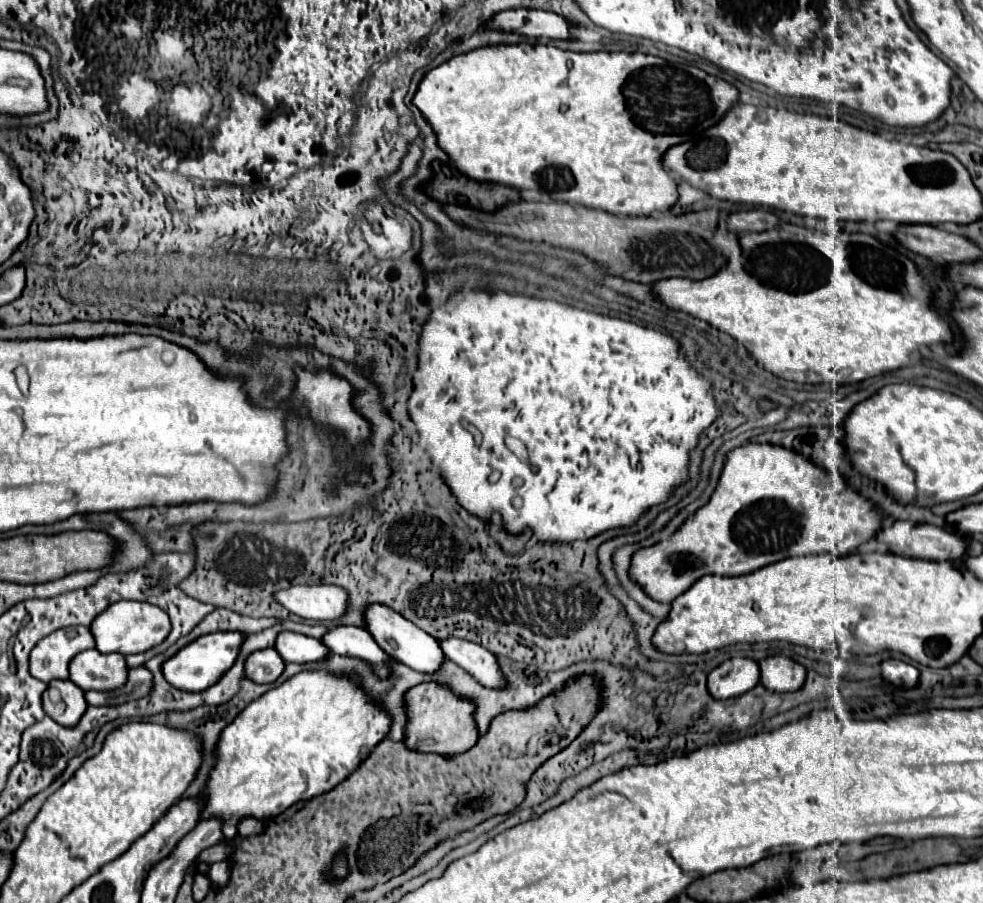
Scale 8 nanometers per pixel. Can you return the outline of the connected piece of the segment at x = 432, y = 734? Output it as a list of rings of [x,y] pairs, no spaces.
[[[419,684],[405,692],[405,710],[407,724],[403,734],[403,744],[409,750],[425,752],[425,754],[441,754],[441,756],[457,756],[469,750],[477,742],[477,730],[473,720],[473,704],[459,700],[449,690],[437,684]]]

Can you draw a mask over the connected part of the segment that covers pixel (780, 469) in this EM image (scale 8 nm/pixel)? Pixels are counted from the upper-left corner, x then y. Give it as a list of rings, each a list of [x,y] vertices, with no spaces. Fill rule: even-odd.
[[[745,444],[727,454],[717,488],[703,508],[693,512],[675,534],[653,546],[635,550],[631,556],[629,578],[641,586],[651,600],[669,604],[705,574],[741,576],[789,556],[823,552],[845,556],[851,554],[859,544],[873,538],[879,528],[881,514],[871,502],[853,492],[841,474],[827,474],[801,454],[795,454],[783,446]]]

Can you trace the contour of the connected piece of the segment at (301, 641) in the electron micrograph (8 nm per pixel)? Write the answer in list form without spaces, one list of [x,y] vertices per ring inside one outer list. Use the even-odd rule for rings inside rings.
[[[281,632],[277,636],[275,650],[281,654],[285,662],[297,662],[297,664],[319,662],[329,656],[329,648],[325,648],[321,640],[297,632]]]

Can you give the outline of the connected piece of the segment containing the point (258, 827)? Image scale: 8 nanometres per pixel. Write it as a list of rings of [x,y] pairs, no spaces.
[[[243,818],[239,824],[239,834],[241,836],[255,836],[265,830],[265,824],[257,818]]]

